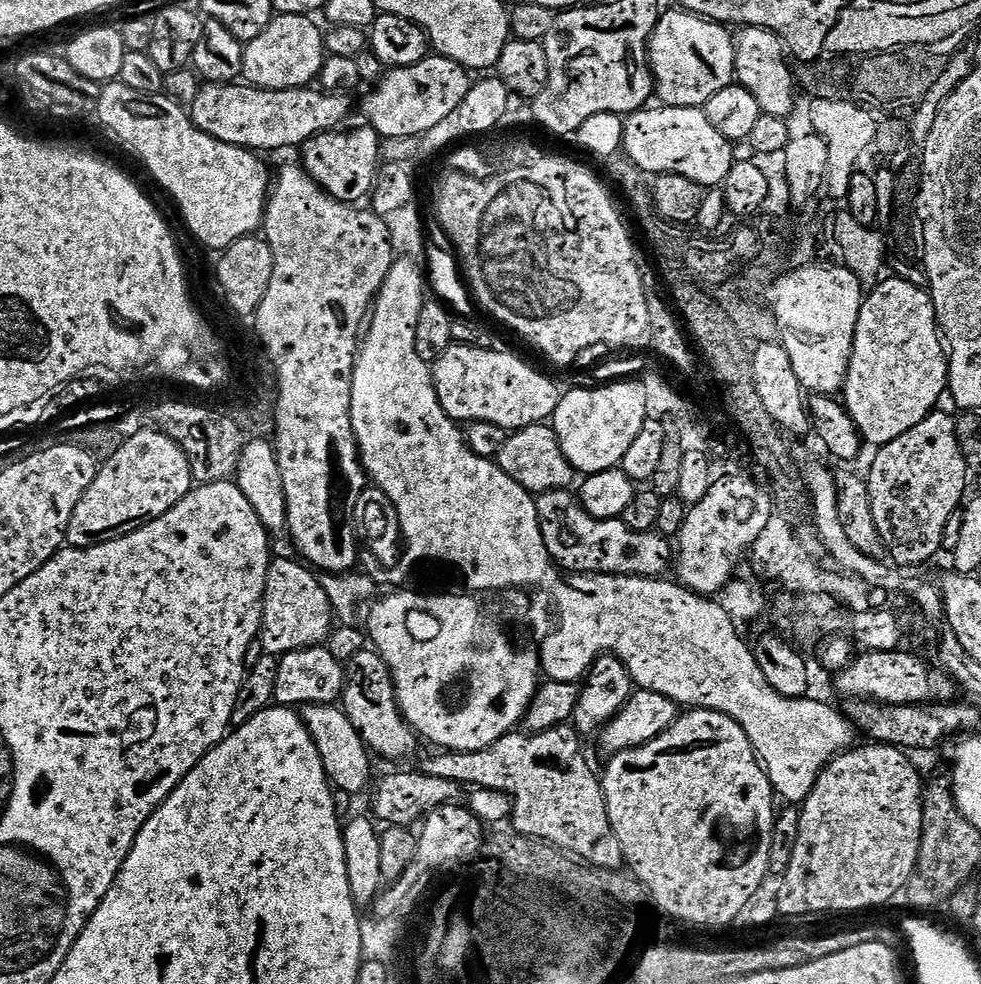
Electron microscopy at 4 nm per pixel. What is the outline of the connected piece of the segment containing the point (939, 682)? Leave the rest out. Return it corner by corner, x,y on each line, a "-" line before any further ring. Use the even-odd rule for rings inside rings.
901,650
864,652
833,675
834,688
841,699
872,700
888,705
947,703
955,696
955,683
941,671
931,670
914,656

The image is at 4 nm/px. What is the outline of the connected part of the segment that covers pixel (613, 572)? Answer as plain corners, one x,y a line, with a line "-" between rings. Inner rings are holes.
571,491
542,492
535,497
536,525
540,528
542,542
548,555
565,573
583,574
586,576
646,576
660,578
669,571
670,561
674,556
674,548
663,535
655,531
635,532
628,529
620,518
615,520
595,520
584,509
574,503

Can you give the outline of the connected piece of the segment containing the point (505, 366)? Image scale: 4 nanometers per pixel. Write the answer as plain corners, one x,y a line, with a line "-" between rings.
449,343
448,347
444,351
440,352
435,359
431,361
430,371
432,374
432,386
434,388
434,394
445,414
450,417
451,420
457,422
471,422
477,420
478,422
490,422
494,426
505,430
515,430
518,428
525,428
531,424
543,424
545,422
551,421
552,412
556,408
556,403
560,401
562,395
561,389
556,389
556,384
548,376
543,376
536,368
531,368
526,361
523,360
520,356
515,356
512,352
498,352
495,347
493,348
484,348
478,349
472,345
458,344
458,343

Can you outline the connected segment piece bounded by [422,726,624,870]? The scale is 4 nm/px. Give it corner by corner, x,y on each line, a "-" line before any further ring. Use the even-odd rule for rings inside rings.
559,726
552,729
547,729
544,732
533,732
531,734
525,734
523,736
520,730
513,730
508,733
507,736
498,738
498,742
494,742
488,748
483,748
477,752
450,752
447,750
441,751
440,756
436,756
433,760
428,760
425,764
422,764
422,771
427,776
433,776
434,778
446,778
450,782
459,784
461,786
467,786
467,784
473,784
473,789
488,789
490,791
504,792
512,802
512,812
510,817
510,824
513,824
515,831
521,836
533,836
534,838
544,839
547,843
552,844
560,852
565,852
569,856
575,858
578,861
583,862
586,865
591,865
594,868
616,870
616,867
621,867
624,864
624,856
620,852
620,847
616,841
616,836
612,832
612,827
608,822
608,812
604,808
604,792
602,789
601,781
592,773
592,768
588,765
588,760
584,757
584,752
580,749
580,740
582,740
581,733
577,732
575,727
572,726

